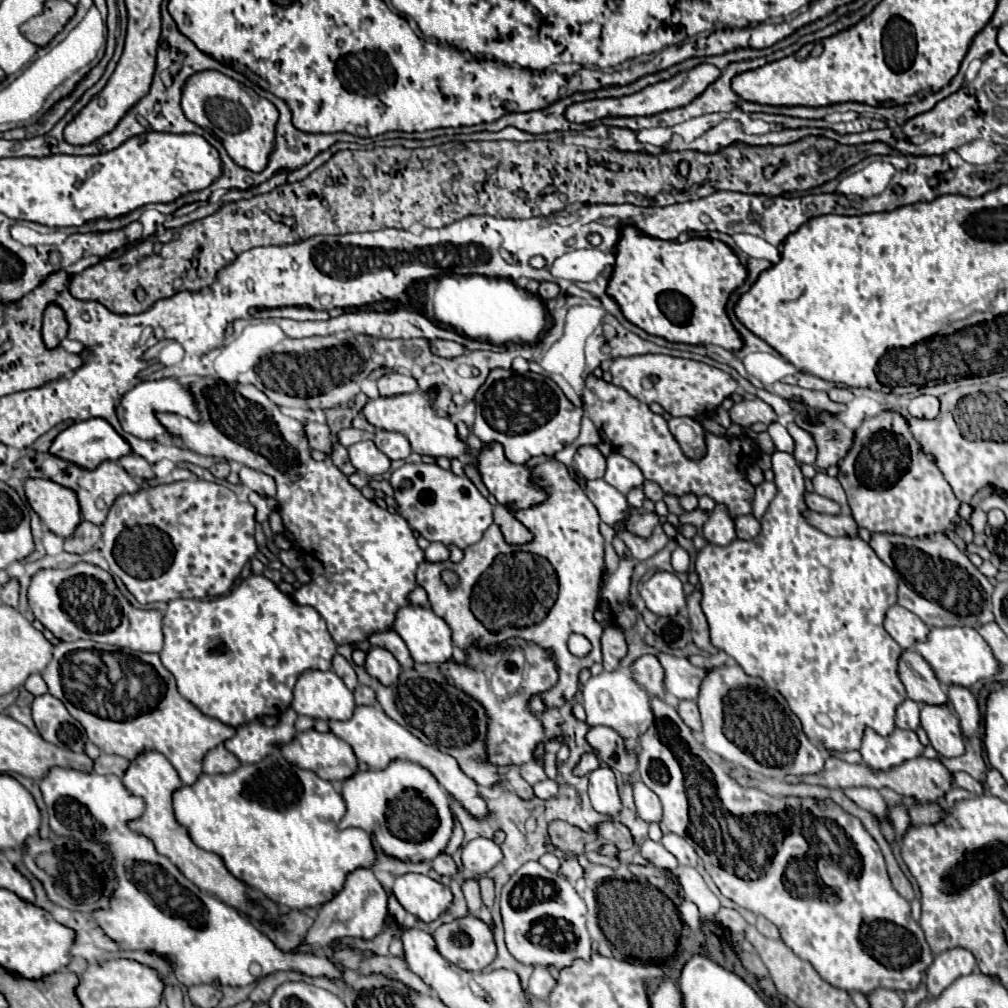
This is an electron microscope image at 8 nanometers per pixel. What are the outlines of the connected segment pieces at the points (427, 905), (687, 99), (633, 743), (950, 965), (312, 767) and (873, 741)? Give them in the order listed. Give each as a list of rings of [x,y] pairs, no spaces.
[[[422,874],[398,876],[394,882],[394,896],[424,924],[440,918],[454,900],[450,888]]]
[[[700,64],[700,66],[692,68],[690,72],[680,72],[672,80],[652,84],[652,86],[648,86],[642,92],[636,92],[632,96],[610,98],[610,100],[590,100],[590,102],[572,104],[566,110],[566,118],[570,122],[576,122],[576,124],[588,124],[588,122],[602,120],[602,118],[608,118],[608,116],[610,118],[622,118],[622,116],[628,116],[628,118],[634,118],[634,116],[656,116],[660,112],[674,110],[674,108],[682,108],[682,106],[690,104],[694,98],[698,98],[718,78],[720,78],[720,70],[716,66],[712,66],[712,64]]]
[[[600,672],[598,676],[590,676],[586,684],[580,688],[582,692],[582,706],[586,710],[586,724],[588,726],[608,726],[616,730],[624,738],[624,748],[628,752],[634,752],[638,748],[638,738],[646,728],[650,726],[650,704],[648,704],[648,692],[642,690],[636,680],[622,672]]]
[[[954,948],[934,958],[934,964],[928,968],[924,984],[930,996],[938,998],[954,980],[958,980],[960,976],[968,976],[974,970],[976,970],[974,956],[962,948]]]
[[[308,730],[308,732],[302,732],[298,734],[292,742],[288,742],[286,746],[280,748],[282,756],[286,756],[286,760],[298,768],[304,768],[304,770],[310,770],[314,774],[318,774],[322,780],[328,780],[328,782],[344,782],[348,778],[352,778],[356,772],[358,772],[358,758],[356,754],[352,752],[352,748],[340,740],[338,736],[334,736],[332,732],[316,732],[316,730]]]
[[[870,728],[864,732],[862,740],[862,760],[874,768],[874,770],[892,770],[908,760],[914,760],[922,756],[924,746],[920,744],[916,732],[910,730],[894,730],[894,736],[878,736],[876,732],[870,732]]]

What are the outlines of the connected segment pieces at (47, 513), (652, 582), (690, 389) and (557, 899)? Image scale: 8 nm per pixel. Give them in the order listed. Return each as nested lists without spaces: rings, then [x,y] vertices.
[[[26,480],[26,496],[30,506],[38,512],[44,526],[62,536],[70,538],[74,534],[74,528],[82,522],[78,496],[74,490],[54,484],[52,480]]]
[[[658,572],[638,588],[644,604],[656,616],[674,616],[686,606],[682,582],[676,574]]]
[[[664,354],[612,360],[610,374],[612,384],[624,388],[630,396],[638,398],[640,402],[658,402],[670,416],[690,416],[694,420],[710,418],[716,412],[716,408],[738,390],[738,382],[718,368]]]
[[[526,862],[504,884],[500,912],[506,930],[506,946],[518,962],[564,970],[578,958],[590,960],[592,938],[586,930],[588,908],[584,900],[566,876],[546,870],[540,862]]]

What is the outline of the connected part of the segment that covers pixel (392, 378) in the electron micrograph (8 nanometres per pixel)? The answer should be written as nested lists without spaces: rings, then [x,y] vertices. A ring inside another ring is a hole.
[[[392,372],[386,374],[378,380],[378,388],[380,388],[380,396],[398,396],[398,394],[410,394],[418,390],[418,384],[412,376],[408,374],[400,374],[400,372]]]

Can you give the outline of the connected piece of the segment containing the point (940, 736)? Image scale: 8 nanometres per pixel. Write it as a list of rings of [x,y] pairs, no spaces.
[[[950,704],[944,706],[922,706],[920,712],[922,728],[926,730],[930,744],[942,758],[962,756],[966,752],[966,738],[960,728],[960,718],[952,714]]]

